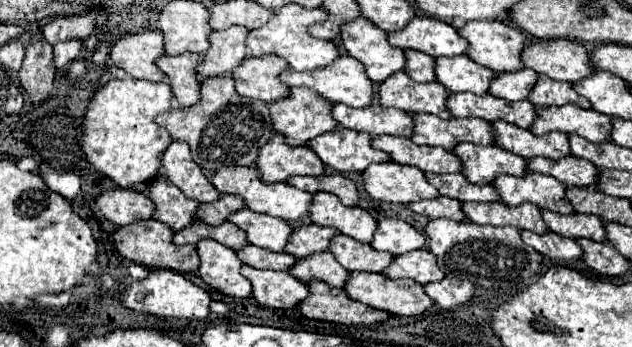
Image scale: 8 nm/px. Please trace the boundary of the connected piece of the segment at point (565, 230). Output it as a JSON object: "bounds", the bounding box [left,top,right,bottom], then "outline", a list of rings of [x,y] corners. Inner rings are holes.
{"bounds":[542,211,606,241],"outline":[[[542,211],[542,219],[546,227],[560,235],[560,237],[570,237],[570,239],[580,239],[586,235],[602,235],[602,237],[586,237],[586,239],[598,239],[606,241],[606,231],[602,231],[602,219],[596,215],[582,215],[582,213],[572,213],[572,215],[558,215],[554,211]]]}

